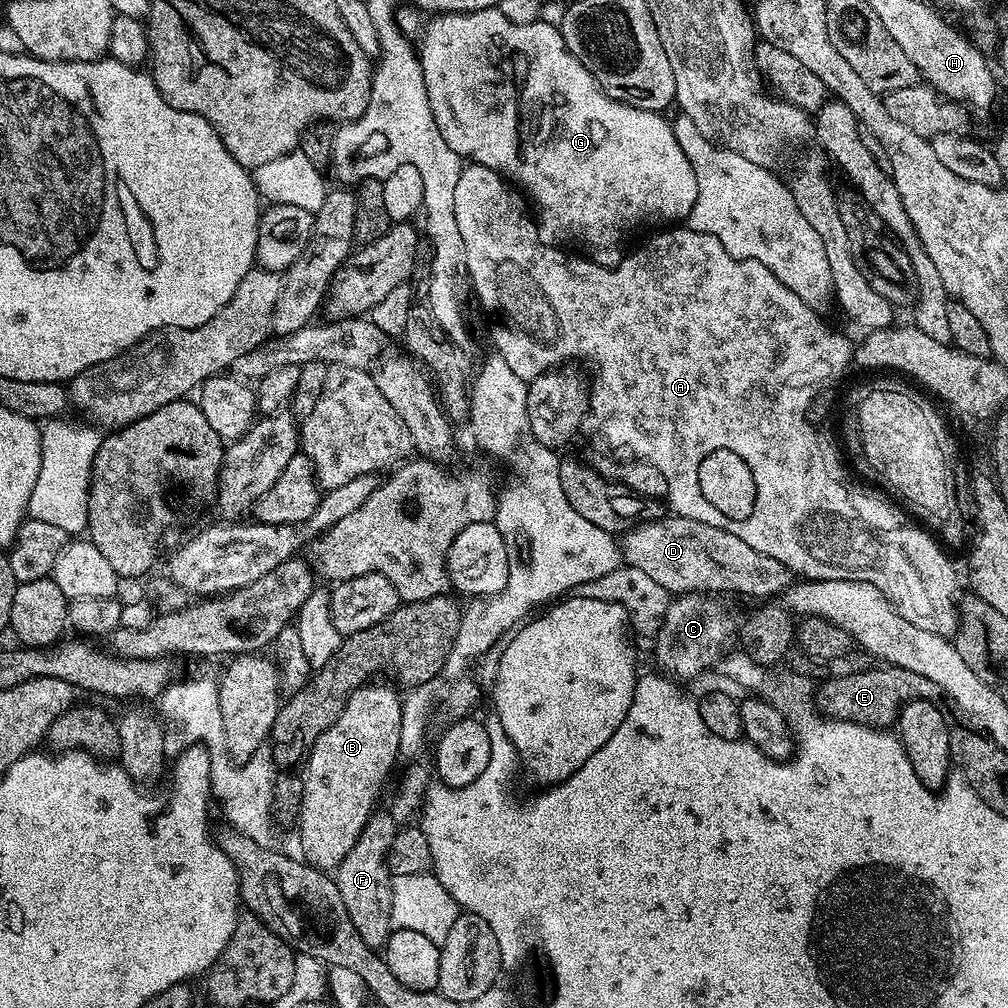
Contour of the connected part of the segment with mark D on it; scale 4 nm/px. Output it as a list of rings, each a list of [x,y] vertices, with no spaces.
[[[679,514],[644,523],[637,523],[635,528],[623,533],[623,563],[642,570],[671,594],[737,592],[740,596],[776,598],[794,583],[794,574],[778,558],[761,554],[754,546],[742,542],[738,534],[730,534],[718,526]]]

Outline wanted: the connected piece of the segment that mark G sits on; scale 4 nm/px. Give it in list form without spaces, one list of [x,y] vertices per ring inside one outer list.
[[[495,6],[476,8],[473,12],[442,12],[429,20],[432,21],[425,26],[424,33],[420,36],[418,55],[424,71],[426,94],[430,98],[430,110],[434,114],[434,122],[438,122],[442,138],[446,138],[446,146],[450,146],[450,150],[457,152],[460,157],[470,158],[471,163],[494,170],[527,197],[534,209],[538,238],[543,244],[551,248],[579,250],[598,266],[614,268],[626,255],[624,235],[634,231],[639,224],[672,226],[677,222],[687,221],[698,198],[698,178],[694,178],[694,166],[690,166],[690,158],[686,158],[686,154],[682,154],[682,146],[678,146],[678,138],[672,133],[671,123],[667,119],[664,121],[665,117],[661,113],[638,110],[629,104],[611,100],[602,91],[599,82],[592,77],[590,70],[586,70],[586,66],[582,66],[582,62],[574,58],[555,23],[510,22],[510,18],[506,18],[506,14],[502,14]]]

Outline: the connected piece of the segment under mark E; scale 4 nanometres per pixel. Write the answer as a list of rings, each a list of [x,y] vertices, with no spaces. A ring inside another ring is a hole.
[[[876,666],[869,672],[852,672],[849,676],[836,676],[814,692],[814,707],[821,716],[829,720],[845,720],[855,724],[867,724],[870,728],[887,729],[895,725],[896,713],[900,705],[911,700],[925,700],[931,704],[940,704],[945,699],[942,686],[914,674],[912,670],[902,670],[891,666]]]

